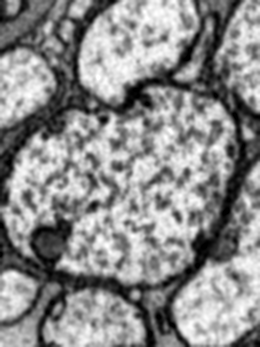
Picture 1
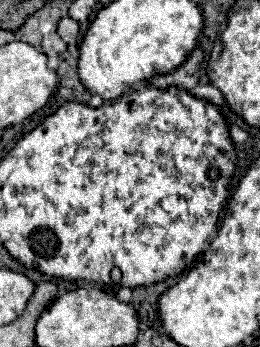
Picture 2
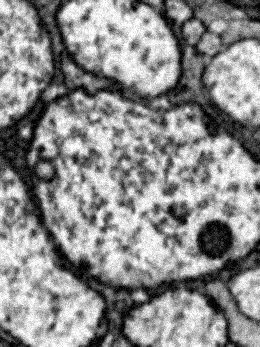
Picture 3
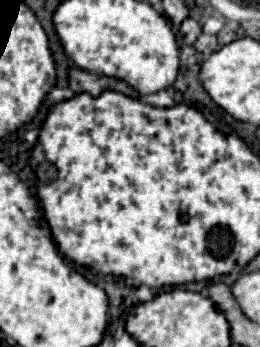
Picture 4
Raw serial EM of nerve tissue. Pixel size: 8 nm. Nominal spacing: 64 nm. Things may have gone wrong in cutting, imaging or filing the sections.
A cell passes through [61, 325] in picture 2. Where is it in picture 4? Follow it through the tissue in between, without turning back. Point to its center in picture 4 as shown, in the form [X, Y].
[184, 326]

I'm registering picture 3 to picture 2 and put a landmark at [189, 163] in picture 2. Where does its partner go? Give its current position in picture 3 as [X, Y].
[67, 161]

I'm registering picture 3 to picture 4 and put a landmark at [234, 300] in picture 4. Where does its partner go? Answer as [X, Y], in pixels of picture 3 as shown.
[234, 297]

